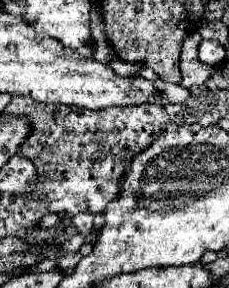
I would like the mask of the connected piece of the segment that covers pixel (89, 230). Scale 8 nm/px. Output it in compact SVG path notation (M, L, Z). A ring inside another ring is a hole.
M79 213L77 217L73 217L73 225L75 229L83 235L83 237L97 237L99 231L93 227L93 215L85 215L85 213Z

